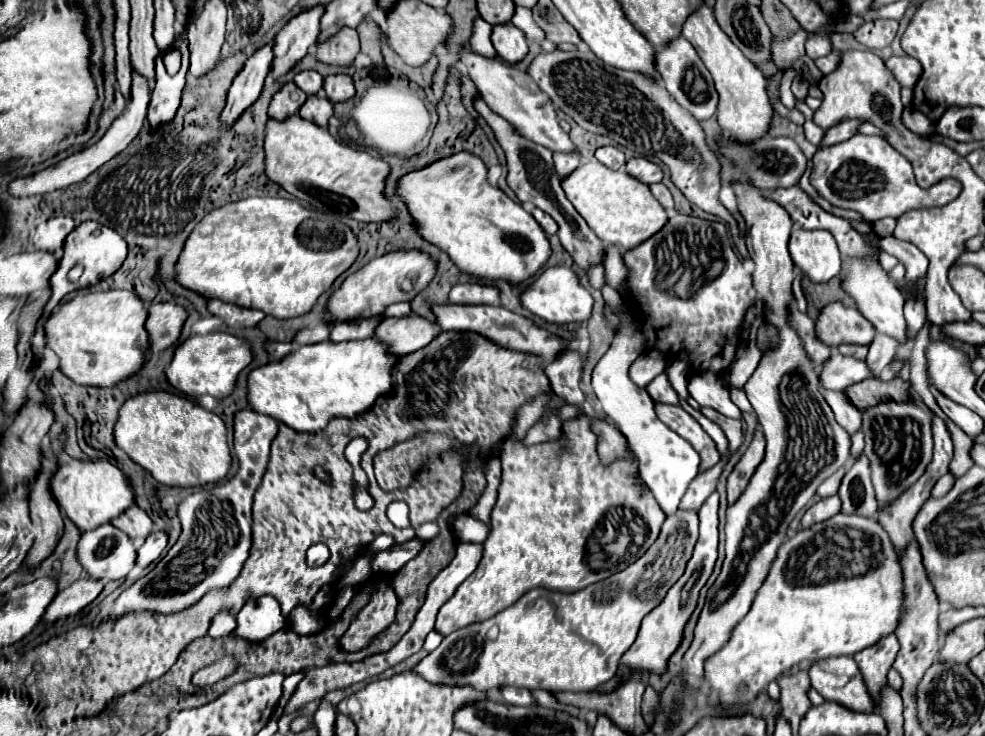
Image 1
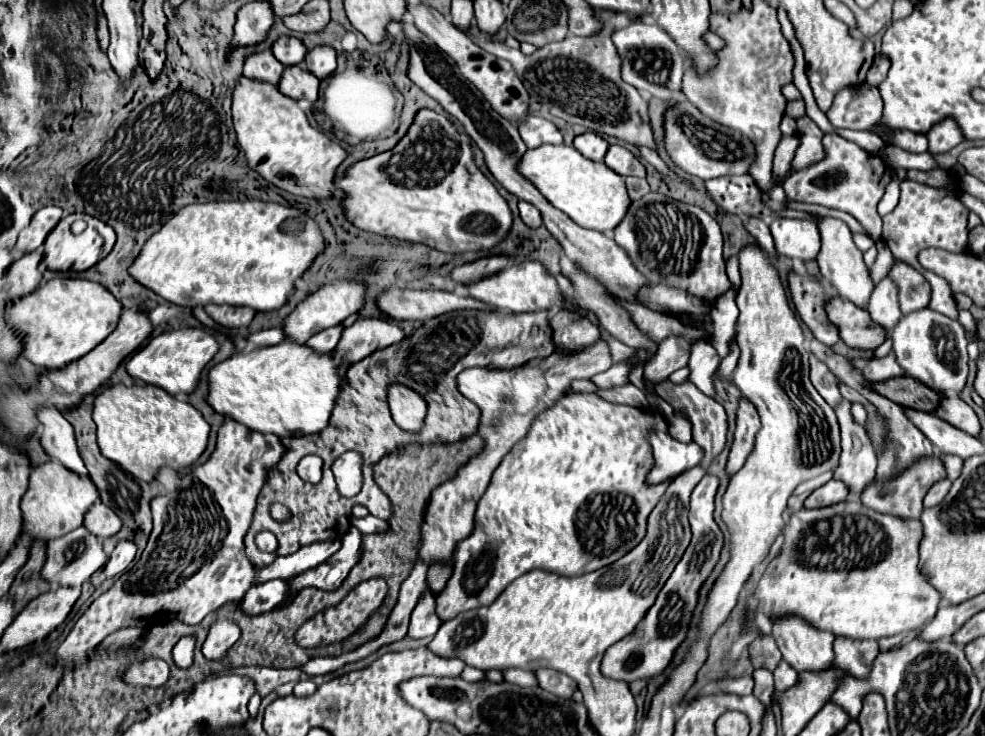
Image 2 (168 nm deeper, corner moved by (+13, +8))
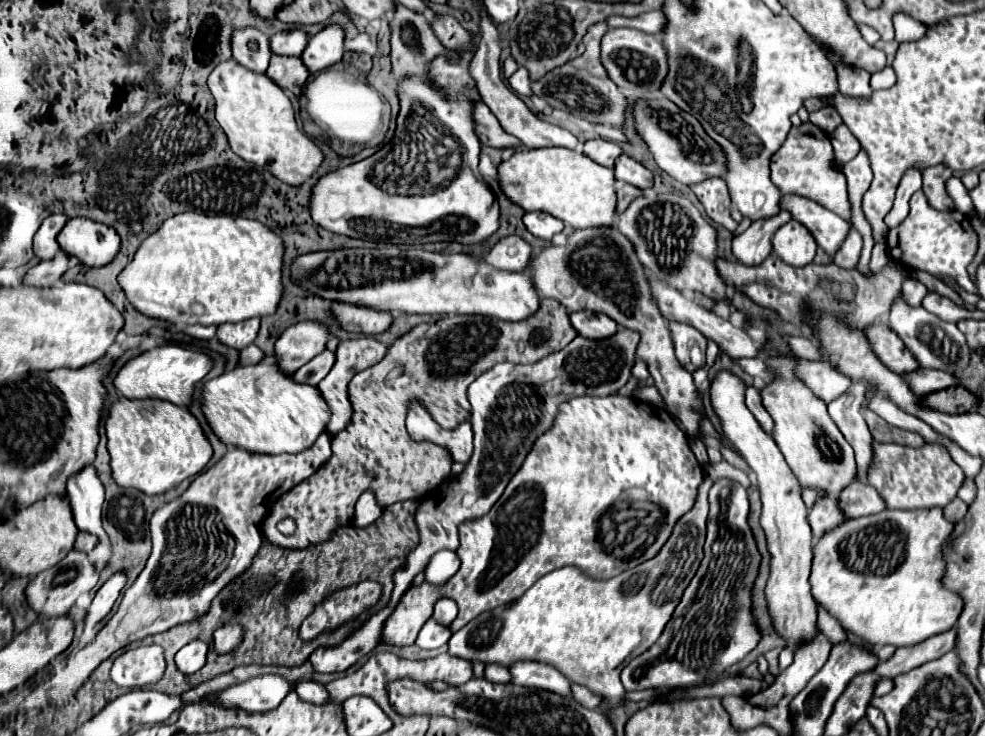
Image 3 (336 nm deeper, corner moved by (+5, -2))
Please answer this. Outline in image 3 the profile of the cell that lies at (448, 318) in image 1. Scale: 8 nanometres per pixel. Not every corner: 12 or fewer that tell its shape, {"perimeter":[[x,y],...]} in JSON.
{"perimeter":[[333,306],[331,314],[347,332],[385,332],[391,314],[359,306]]}

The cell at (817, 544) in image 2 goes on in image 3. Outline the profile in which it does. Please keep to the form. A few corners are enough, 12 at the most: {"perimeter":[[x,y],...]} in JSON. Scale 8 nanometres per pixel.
{"perimeter":[[943,508],[847,520],[811,594],[873,646],[955,628]]}

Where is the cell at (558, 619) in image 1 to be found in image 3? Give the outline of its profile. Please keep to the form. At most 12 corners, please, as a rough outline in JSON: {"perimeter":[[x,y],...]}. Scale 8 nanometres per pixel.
{"perimeter":[[707,492],[661,552],[575,566],[473,618],[449,654],[539,660],[623,704],[703,560]]}

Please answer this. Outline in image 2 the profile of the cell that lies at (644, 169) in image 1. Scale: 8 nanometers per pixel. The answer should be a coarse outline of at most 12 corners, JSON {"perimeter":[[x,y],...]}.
{"perimeter":[[609,148],[605,164],[621,176],[645,176],[627,148]]}

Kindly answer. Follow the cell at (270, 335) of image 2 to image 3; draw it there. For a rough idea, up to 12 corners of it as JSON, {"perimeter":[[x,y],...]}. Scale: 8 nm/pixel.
{"perimeter":[[255,344],[239,352],[239,366],[257,364],[263,360]]}

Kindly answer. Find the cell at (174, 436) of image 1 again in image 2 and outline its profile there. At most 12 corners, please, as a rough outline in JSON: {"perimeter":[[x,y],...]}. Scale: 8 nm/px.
{"perimeter":[[133,382],[107,386],[93,420],[103,456],[151,482],[189,468],[209,424]]}

